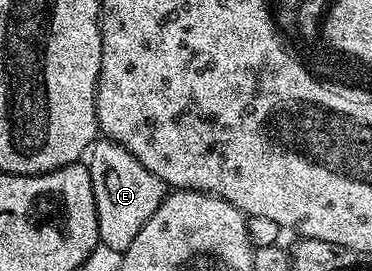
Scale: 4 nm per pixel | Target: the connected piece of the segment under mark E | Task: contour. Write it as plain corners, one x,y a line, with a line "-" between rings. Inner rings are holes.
102,138
91,147
88,167
96,202
99,241
104,246
123,253
128,246
132,246
132,238
144,230
144,222
156,214
160,202
164,202
168,186
114,140

